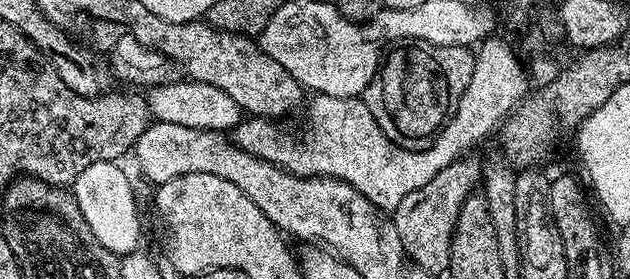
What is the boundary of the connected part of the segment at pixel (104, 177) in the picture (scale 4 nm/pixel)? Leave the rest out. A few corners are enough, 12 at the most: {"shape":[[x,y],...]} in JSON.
{"shape":[[121,164],[84,167],[72,192],[84,223],[125,255],[142,227]]}

